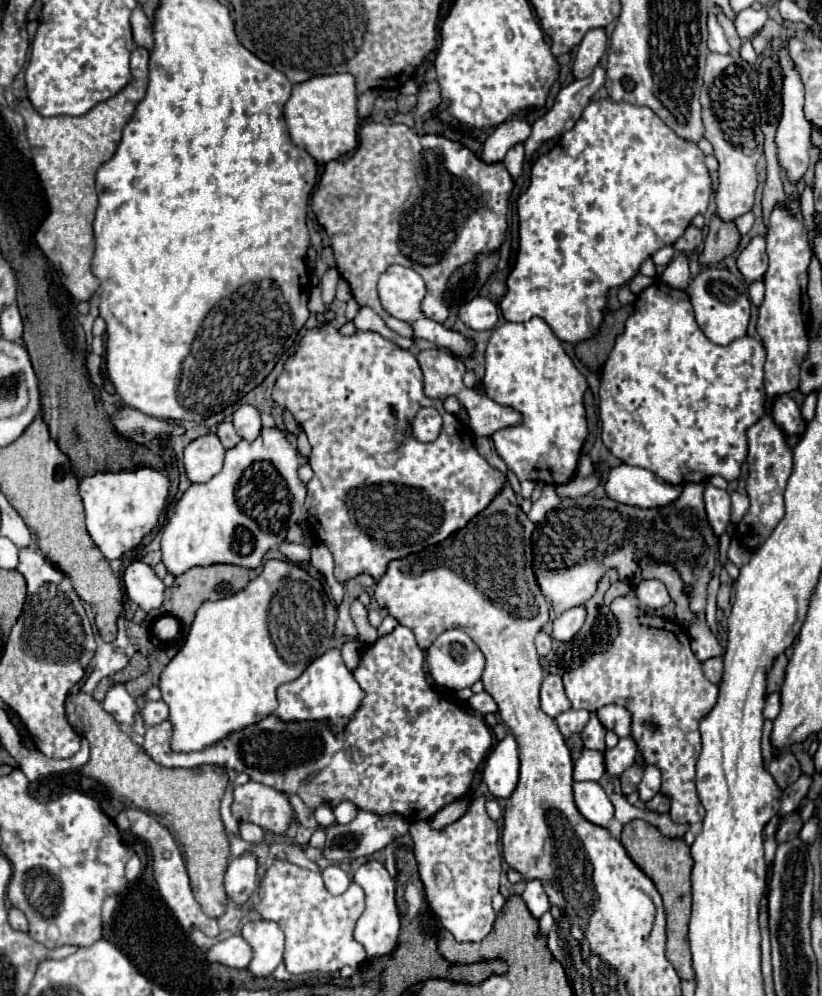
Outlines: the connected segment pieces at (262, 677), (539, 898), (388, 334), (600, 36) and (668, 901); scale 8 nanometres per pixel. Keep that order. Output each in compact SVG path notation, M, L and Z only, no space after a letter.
M268 560L264 570L250 580L244 590L216 602L204 602L196 612L184 646L164 668L158 684L174 726L172 750L202 750L228 736L232 730L242 730L272 714L278 706L276 688L296 680L312 660L330 648L334 628L336 606L332 606L330 598L324 594L324 584L312 578L302 566L286 560Z
M528 880L522 898L524 898L524 902L526 902L526 906L534 918L540 918L546 910L550 910L548 896L546 896L540 880Z
M362 306L354 318L354 324L358 330L370 330L370 332L378 332L380 336L384 336L386 340L392 340L394 344L398 344L400 348L410 348L412 346L412 338L402 338L396 332L392 332L384 320L368 306Z
M592 28L582 38L574 58L574 78L586 78L598 66L608 48L608 36L604 28Z
M638 818L624 826L620 842L626 848L626 852L630 854L630 858L652 878L658 892L662 894L664 910L668 916L666 956L682 980L692 980L694 968L692 968L692 956L690 956L690 946L688 946L688 920L690 920L690 902L692 902L690 870L692 870L694 862L690 856L690 846L684 842L684 838L662 836L656 826L644 822L644 820L638 820Z

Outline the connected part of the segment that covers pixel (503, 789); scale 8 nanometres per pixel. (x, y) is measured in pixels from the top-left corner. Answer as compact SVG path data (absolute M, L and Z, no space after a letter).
M512 734L496 742L484 762L484 782L496 798L508 798L518 784L518 744Z

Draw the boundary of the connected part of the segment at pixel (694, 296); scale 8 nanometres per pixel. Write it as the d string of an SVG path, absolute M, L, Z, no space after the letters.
M716 266L702 268L698 276L690 280L690 286L686 288L686 292L692 300L700 330L714 344L726 346L732 340L746 336L746 328L750 322L750 298L746 292L746 284L740 278L736 278L728 268L716 268Z

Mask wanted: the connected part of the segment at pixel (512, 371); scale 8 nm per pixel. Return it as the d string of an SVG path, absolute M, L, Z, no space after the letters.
M542 318L504 322L492 332L486 348L486 396L522 414L522 422L496 430L490 438L498 456L518 480L564 484L574 478L576 460L586 440L586 378L576 370L560 340Z

